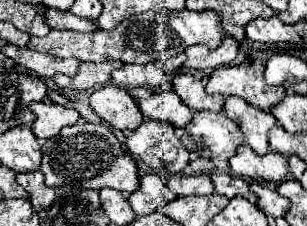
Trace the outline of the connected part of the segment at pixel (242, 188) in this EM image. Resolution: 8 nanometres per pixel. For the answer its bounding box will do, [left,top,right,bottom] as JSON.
[213,174,257,202]

